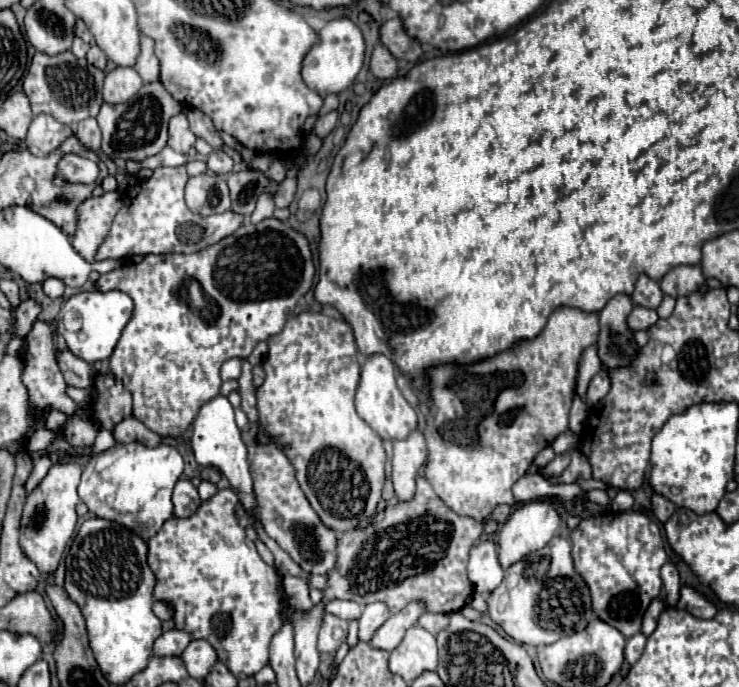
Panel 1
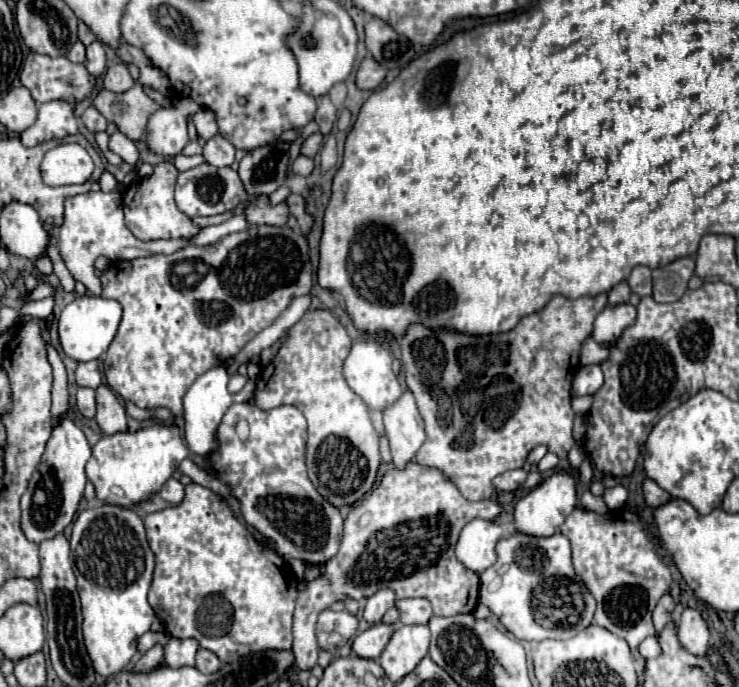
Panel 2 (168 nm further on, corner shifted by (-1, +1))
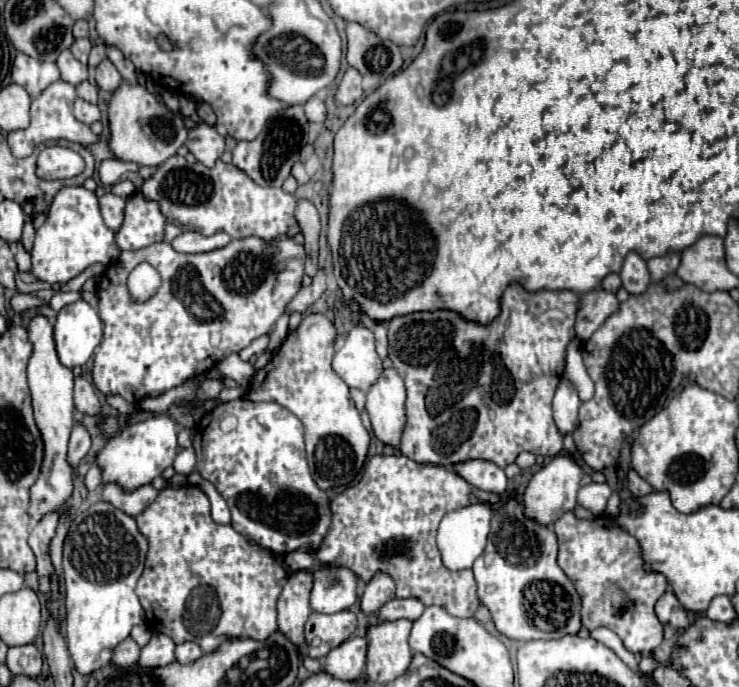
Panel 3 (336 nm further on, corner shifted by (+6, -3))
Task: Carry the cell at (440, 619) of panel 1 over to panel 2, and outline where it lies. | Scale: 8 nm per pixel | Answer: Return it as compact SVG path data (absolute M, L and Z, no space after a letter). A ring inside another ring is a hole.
M417 597L417 599L403 599L403 601L397 601L397 607L399 607L399 621L403 625L427 625L429 619L433 617L433 609L431 609L431 603L423 597Z

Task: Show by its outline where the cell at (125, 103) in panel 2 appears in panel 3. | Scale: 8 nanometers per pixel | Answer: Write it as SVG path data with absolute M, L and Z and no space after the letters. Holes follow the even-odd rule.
M82 81L82 83L76 87L76 93L78 93L78 97L82 97L82 99L86 99L86 101L96 103L96 85L92 85L90 81Z

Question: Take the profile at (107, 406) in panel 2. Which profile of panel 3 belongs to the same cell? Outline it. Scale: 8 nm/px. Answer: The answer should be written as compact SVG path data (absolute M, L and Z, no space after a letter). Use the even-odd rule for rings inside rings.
M82 375L76 377L76 381L74 381L74 405L78 411L88 413L88 415L100 413L100 401L96 397L94 385Z

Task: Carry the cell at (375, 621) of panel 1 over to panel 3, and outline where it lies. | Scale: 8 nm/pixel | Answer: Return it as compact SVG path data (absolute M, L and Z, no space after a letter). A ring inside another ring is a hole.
M376 573L362 591L360 605L364 613L376 613L384 603L394 599L394 579L388 573Z

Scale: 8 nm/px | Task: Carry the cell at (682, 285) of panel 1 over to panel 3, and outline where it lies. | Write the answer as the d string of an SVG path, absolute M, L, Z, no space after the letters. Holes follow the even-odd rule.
M668 253L664 257L652 257L648 261L648 271L650 271L654 281L662 281L666 275L674 273L678 265L680 265L680 255L678 253Z

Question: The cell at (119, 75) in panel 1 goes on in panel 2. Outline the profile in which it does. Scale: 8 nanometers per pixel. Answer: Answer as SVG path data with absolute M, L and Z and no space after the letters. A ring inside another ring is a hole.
M121 61L113 63L103 75L103 87L107 91L113 91L113 93L125 93L125 91L129 91L133 87L133 83L135 81L133 81L127 65L121 63Z

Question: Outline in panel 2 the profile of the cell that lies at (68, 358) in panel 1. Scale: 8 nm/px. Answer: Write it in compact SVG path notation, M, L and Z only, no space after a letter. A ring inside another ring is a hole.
M91 387L77 389L77 409L85 419L95 417L95 389Z

